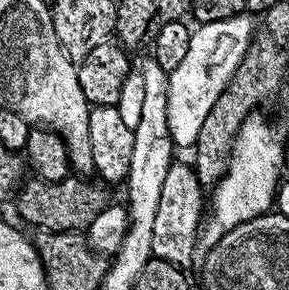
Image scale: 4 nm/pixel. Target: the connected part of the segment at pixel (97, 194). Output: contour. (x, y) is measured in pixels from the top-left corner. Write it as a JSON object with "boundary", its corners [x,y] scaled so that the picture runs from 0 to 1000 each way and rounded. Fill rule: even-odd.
{"boundary":[[[270,600],[235,603],[208,628],[93,617],[55,666],[66,752],[93,759],[118,793],[152,800],[284,800],[308,790],[332,738],[346,738],[374,710],[370,652],[349,631],[315,621]]]}

